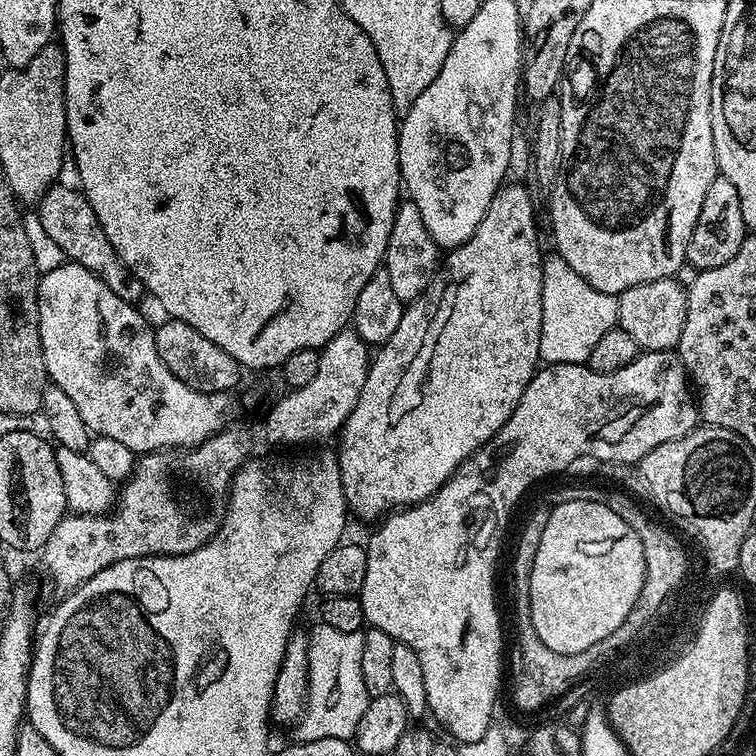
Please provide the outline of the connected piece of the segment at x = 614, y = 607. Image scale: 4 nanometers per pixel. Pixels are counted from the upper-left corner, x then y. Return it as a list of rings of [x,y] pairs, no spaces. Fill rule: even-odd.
[[[578,500],[562,502],[555,505],[551,511],[553,512],[549,511],[544,521],[542,538],[538,542],[538,550],[534,554],[534,566],[530,570],[528,579],[530,618],[538,638],[542,638],[542,642],[546,642],[546,646],[550,646],[550,650],[558,650],[558,654],[578,654],[582,650],[590,650],[590,646],[594,646],[596,642],[600,642],[607,635],[614,633],[614,630],[625,621],[626,614],[630,614],[630,610],[634,610],[634,602],[638,602],[638,594],[642,594],[644,575],[647,572],[646,558],[643,557],[642,542],[639,541],[638,534],[621,516],[614,514],[614,510],[610,510],[610,506],[600,502]]]

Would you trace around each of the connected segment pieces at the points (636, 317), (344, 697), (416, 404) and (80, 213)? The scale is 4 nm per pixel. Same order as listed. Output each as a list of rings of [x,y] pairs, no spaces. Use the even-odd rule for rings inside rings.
[[[674,278],[642,282],[621,292],[617,302],[618,327],[626,330],[641,350],[667,352],[675,349],[682,338],[682,326],[686,326],[688,293]]]
[[[313,623],[308,638],[308,697],[304,713],[294,725],[299,743],[318,742],[318,738],[351,741],[358,730],[360,716],[366,714],[369,702],[366,682],[362,682],[363,631],[346,634],[334,626]]]
[[[505,183],[494,194],[490,206],[486,210],[486,218],[478,222],[478,230],[464,244],[460,244],[443,257],[436,269],[436,277],[426,286],[426,290],[417,300],[411,301],[402,314],[402,322],[398,322],[398,330],[390,334],[386,343],[379,345],[380,352],[371,357],[366,374],[366,382],[362,386],[362,394],[358,394],[358,402],[354,410],[346,418],[344,427],[338,433],[340,448],[340,477],[342,490],[353,517],[361,516],[364,520],[379,521],[393,510],[407,508],[429,500],[453,474],[459,470],[460,463],[468,460],[486,441],[494,438],[498,430],[514,414],[526,386],[538,371],[541,363],[539,354],[539,331],[542,328],[542,284],[543,257],[540,256],[540,240],[536,237],[536,214],[532,210],[532,196],[520,184]]]
[[[60,187],[49,188],[48,193],[38,202],[40,221],[46,234],[50,234],[52,241],[62,249],[64,257],[71,263],[90,270],[90,274],[94,274],[98,282],[103,282],[110,290],[114,290],[118,298],[129,302],[139,301],[139,296],[145,295],[144,284],[124,265],[122,258],[118,258],[114,246],[110,246],[110,238],[106,238],[106,230],[102,230],[98,214],[94,214],[94,206],[90,206],[83,191],[75,187]]]

